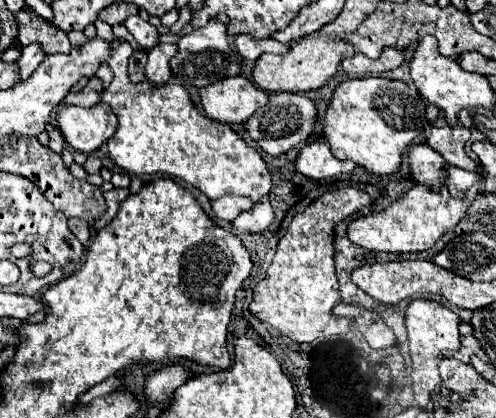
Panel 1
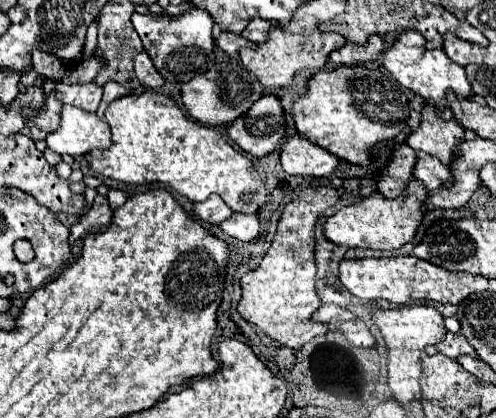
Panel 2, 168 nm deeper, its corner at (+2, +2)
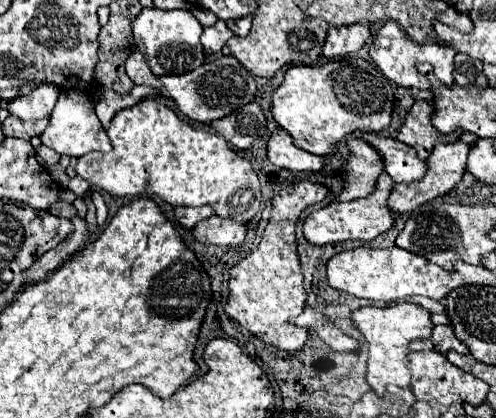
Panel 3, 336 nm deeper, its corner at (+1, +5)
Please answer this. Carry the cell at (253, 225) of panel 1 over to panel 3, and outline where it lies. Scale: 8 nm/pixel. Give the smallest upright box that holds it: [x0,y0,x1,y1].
[191,217,247,245]

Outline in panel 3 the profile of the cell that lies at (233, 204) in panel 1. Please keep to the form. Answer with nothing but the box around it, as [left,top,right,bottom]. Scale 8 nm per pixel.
[175,207,213,229]

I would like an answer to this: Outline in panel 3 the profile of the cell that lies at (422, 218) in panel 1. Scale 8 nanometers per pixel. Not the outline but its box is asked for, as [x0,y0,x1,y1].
[303,173,395,245]

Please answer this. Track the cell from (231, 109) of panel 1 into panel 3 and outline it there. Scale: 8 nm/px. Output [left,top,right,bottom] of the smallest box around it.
[161,55,257,125]

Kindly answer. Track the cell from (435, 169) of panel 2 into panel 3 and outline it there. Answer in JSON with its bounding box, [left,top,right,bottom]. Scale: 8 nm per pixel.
[361,133,427,183]

